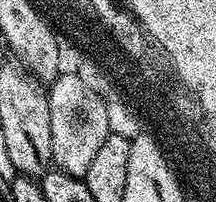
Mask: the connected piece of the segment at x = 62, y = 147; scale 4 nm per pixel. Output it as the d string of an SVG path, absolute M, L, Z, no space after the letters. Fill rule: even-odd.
M63 71L47 89L49 99L49 135L53 138L54 168L82 179L89 171L101 143L113 132L107 108L85 87L75 71Z

